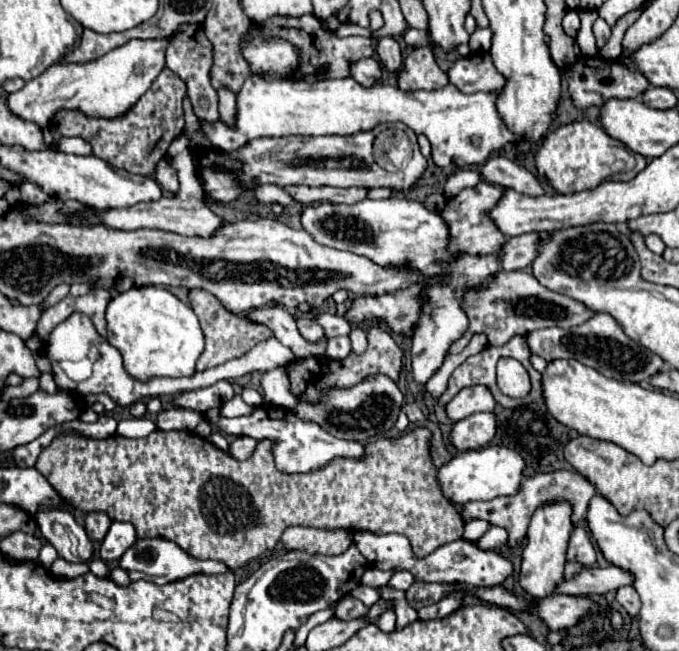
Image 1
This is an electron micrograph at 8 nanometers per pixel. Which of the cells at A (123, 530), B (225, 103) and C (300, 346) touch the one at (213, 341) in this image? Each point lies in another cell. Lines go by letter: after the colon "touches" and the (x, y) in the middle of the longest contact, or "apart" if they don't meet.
A: apart
B: apart
C: touches (261, 322)

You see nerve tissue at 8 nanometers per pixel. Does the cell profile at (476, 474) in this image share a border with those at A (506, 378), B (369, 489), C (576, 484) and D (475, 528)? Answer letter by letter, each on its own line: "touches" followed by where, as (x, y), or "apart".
A: apart
B: touches (442, 489)
C: touches (496, 496)
D: apart

